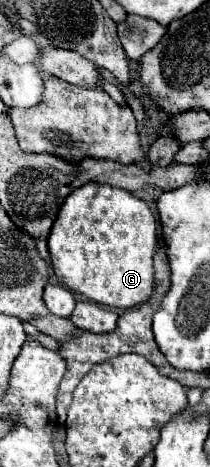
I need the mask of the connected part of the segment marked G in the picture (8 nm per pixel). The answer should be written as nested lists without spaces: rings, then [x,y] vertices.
[[[89,182],[63,202],[47,238],[57,280],[89,300],[111,308],[133,308],[153,294],[157,222],[149,206],[123,188]]]

